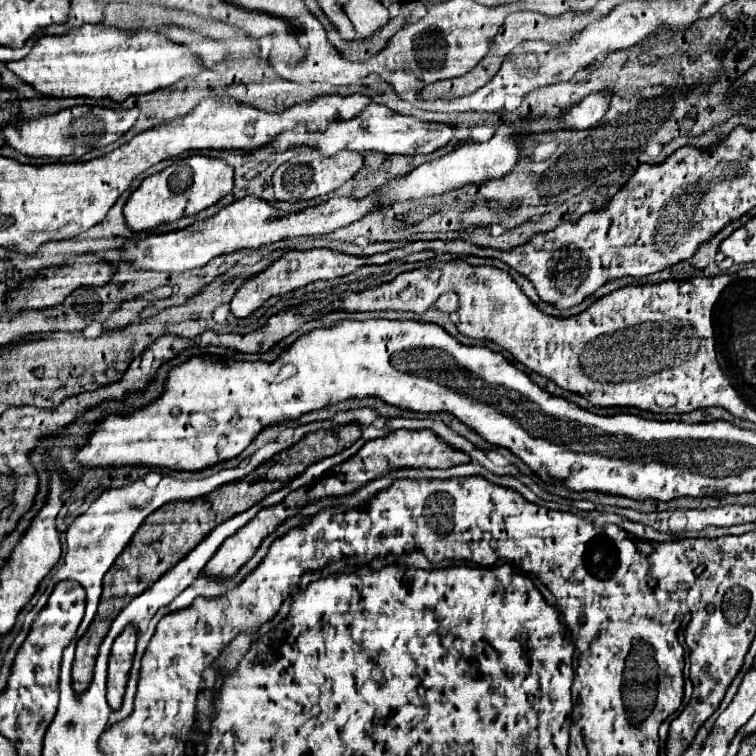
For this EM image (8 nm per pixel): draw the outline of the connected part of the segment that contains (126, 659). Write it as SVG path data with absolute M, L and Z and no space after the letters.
M128 624L124 632L114 640L108 660L108 704L112 710L120 708L128 672L136 650L136 628Z

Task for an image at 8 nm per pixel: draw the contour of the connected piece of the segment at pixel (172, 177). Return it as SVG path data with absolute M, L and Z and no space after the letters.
M188 156L178 166L168 166L158 174L148 176L140 188L128 198L124 216L128 228L142 232L152 230L162 222L174 222L182 216L198 214L200 210L216 204L234 188L234 168L224 158L214 156Z

